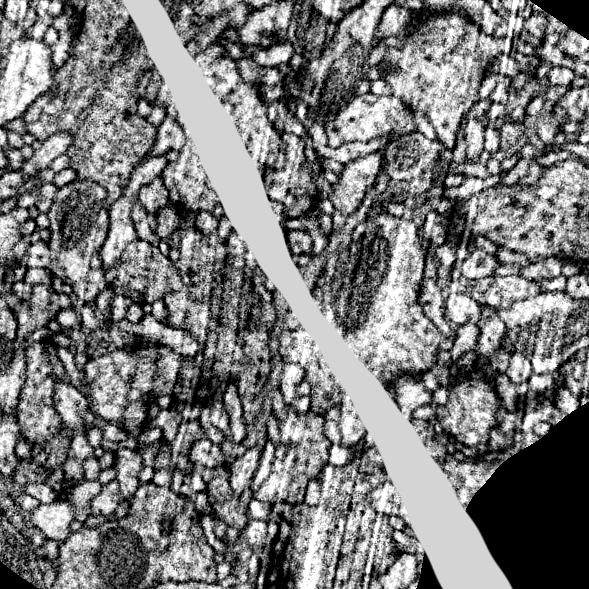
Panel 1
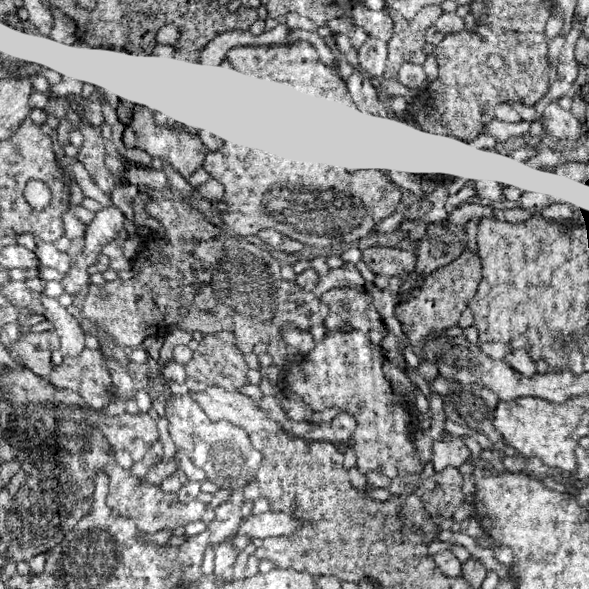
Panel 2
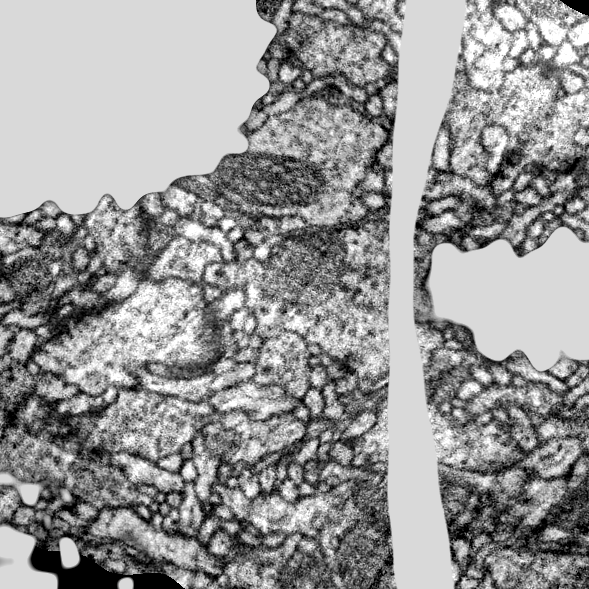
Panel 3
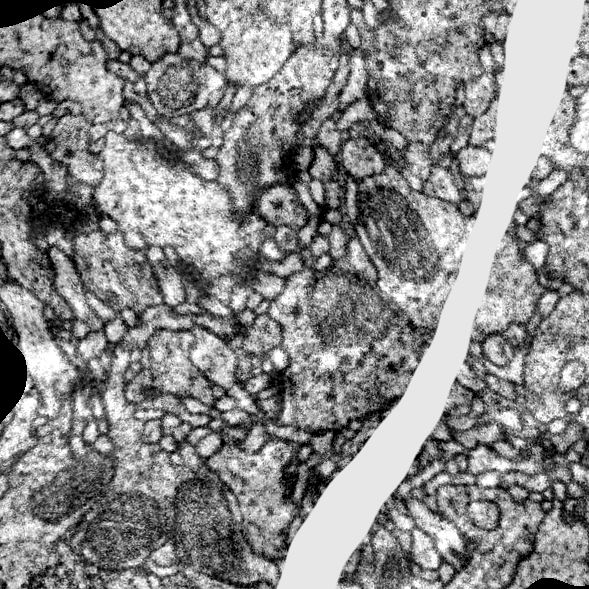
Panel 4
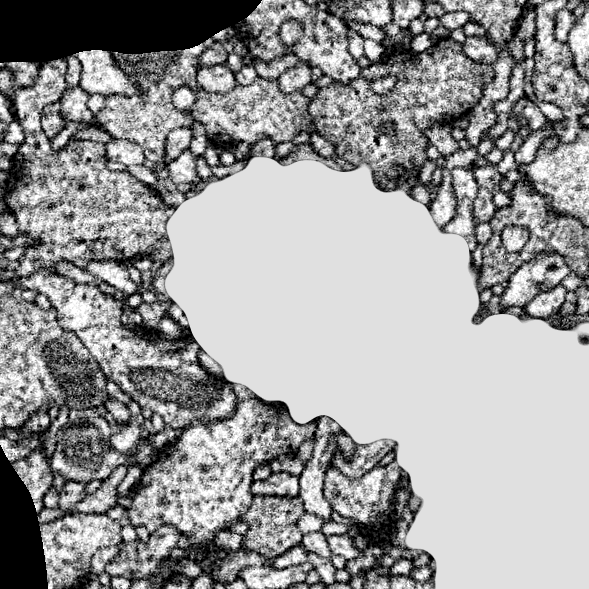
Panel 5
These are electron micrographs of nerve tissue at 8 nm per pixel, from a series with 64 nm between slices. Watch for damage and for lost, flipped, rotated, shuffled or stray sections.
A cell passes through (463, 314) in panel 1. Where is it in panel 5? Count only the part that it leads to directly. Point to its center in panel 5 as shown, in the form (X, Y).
(183, 170)

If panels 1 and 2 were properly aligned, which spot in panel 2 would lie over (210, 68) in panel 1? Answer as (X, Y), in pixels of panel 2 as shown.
(390, 458)

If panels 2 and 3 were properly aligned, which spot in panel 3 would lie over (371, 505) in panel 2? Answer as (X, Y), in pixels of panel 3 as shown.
(70, 416)

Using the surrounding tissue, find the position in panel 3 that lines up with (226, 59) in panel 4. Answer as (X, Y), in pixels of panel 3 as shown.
(40, 215)

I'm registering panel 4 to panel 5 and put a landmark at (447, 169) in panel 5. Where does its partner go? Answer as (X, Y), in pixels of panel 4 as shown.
(541, 439)

